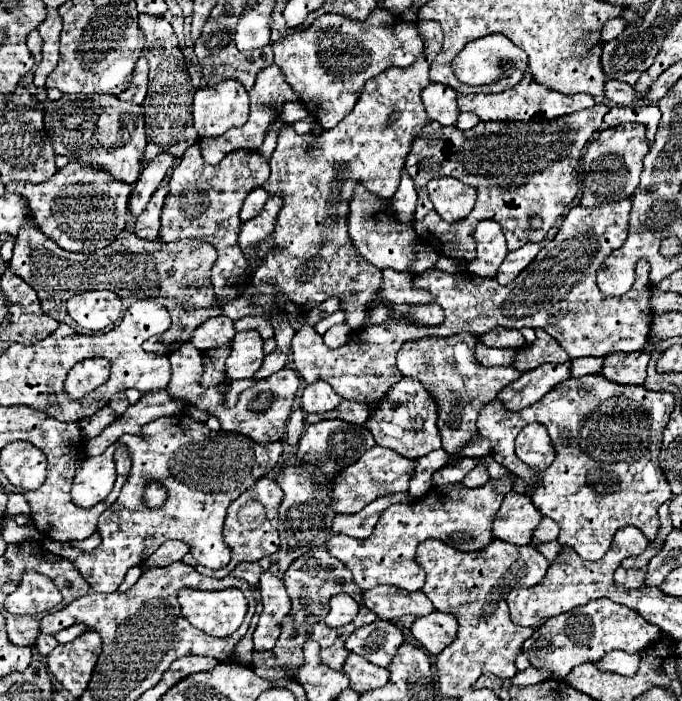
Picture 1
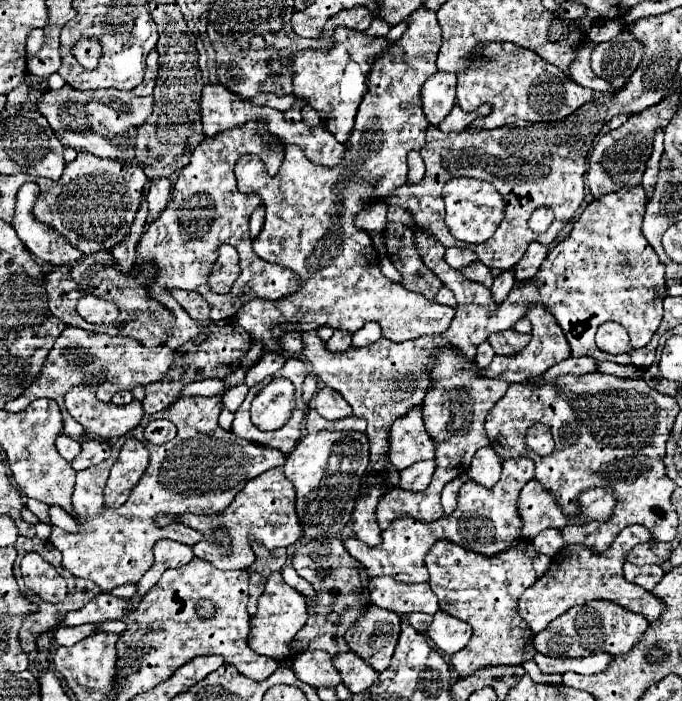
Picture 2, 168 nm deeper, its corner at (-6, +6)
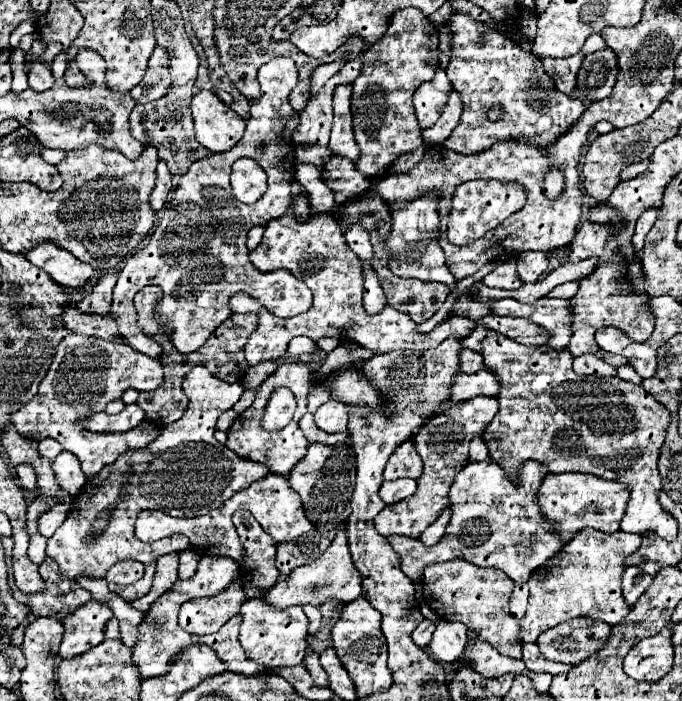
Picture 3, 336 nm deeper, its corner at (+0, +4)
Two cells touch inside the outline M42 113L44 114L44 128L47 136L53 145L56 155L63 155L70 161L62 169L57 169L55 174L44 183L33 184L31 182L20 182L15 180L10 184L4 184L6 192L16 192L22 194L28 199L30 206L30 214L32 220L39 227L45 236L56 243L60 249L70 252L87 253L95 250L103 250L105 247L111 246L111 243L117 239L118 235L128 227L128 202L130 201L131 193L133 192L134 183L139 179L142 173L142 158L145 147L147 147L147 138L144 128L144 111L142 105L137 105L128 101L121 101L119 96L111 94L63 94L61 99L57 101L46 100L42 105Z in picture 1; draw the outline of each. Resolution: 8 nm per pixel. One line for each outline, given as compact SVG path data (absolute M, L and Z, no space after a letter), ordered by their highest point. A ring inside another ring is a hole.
M63 94L57 101L46 100L42 113L44 128L56 155L103 169L134 186L141 176L143 152L147 147L142 105L121 101L119 96L111 94Z
M70 160L44 183L15 180L4 187L6 192L20 193L28 199L32 220L64 251L87 253L103 250L128 228L128 202L134 186L78 160Z

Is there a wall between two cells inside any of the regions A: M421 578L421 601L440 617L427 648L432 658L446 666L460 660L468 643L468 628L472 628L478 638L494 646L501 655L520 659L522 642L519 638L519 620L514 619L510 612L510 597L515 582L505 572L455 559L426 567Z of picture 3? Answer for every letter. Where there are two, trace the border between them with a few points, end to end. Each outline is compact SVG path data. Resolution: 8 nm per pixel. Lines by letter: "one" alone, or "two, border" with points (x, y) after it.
A: two, border (440, 618), (460, 621), (468, 627)

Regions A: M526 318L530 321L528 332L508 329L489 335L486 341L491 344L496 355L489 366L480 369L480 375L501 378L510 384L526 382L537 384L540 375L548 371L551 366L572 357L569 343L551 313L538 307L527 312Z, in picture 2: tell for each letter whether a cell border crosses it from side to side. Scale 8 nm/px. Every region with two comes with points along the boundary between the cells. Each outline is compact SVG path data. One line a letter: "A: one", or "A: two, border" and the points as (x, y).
A: two, border (530, 330), (531, 336), (523, 348), (508, 354), (496, 354)

